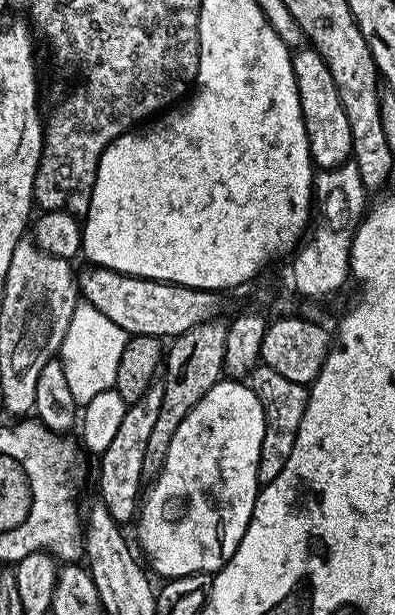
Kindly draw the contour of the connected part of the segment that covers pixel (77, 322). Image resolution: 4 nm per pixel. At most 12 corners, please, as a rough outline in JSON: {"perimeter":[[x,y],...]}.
{"perimeter":[[78,304],[59,354],[84,407],[116,386],[125,332]]}

